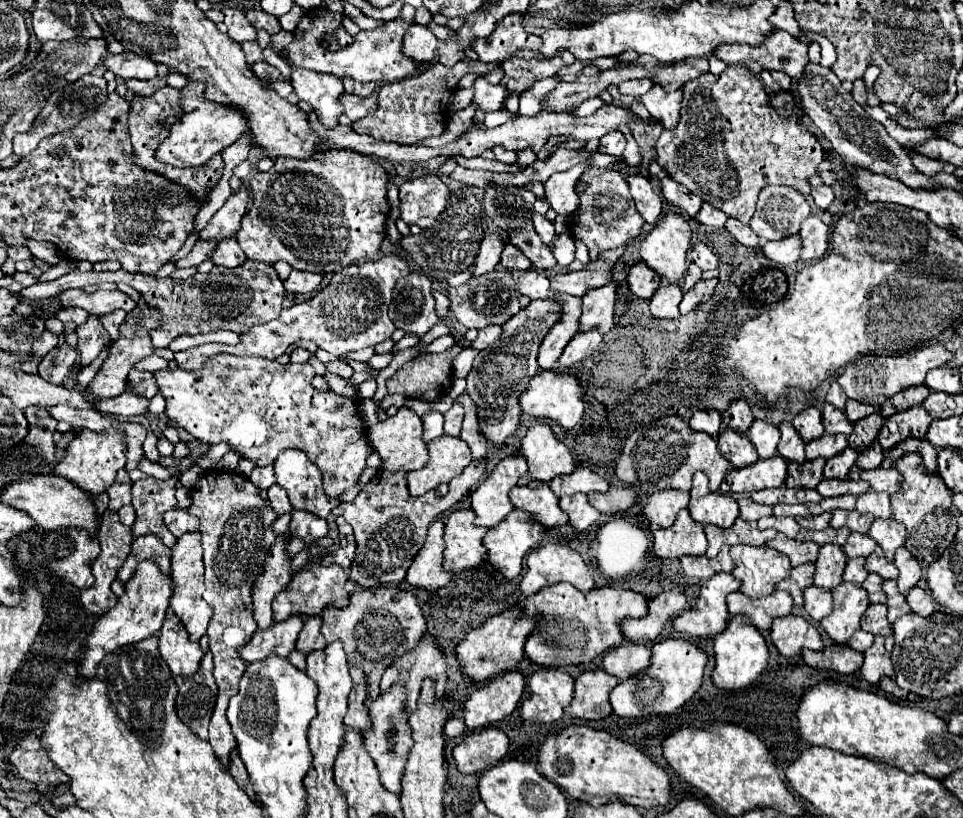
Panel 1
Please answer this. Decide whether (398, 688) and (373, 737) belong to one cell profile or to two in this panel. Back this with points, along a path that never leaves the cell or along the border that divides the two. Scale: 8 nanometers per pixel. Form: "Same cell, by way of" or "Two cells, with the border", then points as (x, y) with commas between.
Same cell, by way of (374, 739)

